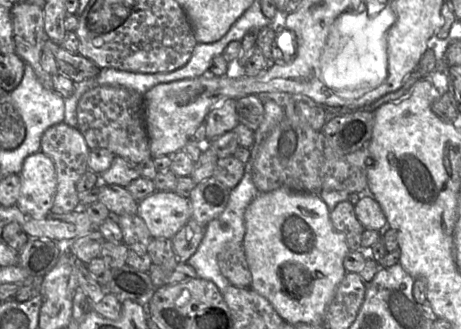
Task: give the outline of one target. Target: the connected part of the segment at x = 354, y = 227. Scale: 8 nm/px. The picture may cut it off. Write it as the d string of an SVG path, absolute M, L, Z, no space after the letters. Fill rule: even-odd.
M342 201L330 210L329 216L334 228L344 234L349 250L361 250L365 229L356 216L354 205L349 201Z

